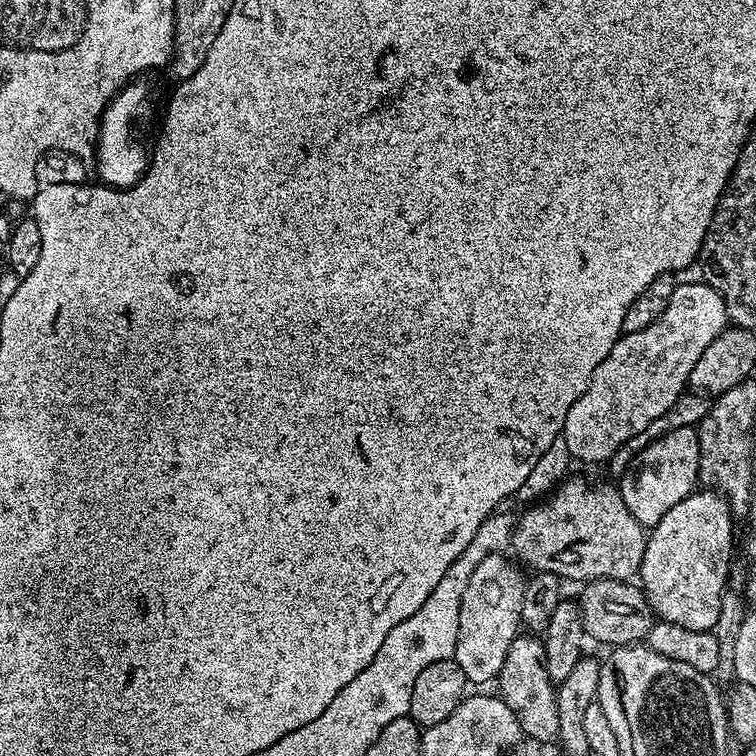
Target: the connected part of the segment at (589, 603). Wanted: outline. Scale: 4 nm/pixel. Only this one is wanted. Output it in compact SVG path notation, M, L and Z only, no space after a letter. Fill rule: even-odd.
M596 579L587 581L581 588L583 590L578 597L578 605L583 618L583 630L589 641L615 648L647 639L656 623L656 616L637 585L614 579Z

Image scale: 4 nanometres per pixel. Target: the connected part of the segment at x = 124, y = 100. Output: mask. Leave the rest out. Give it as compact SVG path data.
M136 78L125 84L108 104L100 120L94 165L98 172L97 179L107 187L132 188L147 171L147 151L144 152L134 138L134 122L148 92L142 81Z

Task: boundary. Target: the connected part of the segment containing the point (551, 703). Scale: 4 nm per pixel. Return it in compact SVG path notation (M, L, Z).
M520 634L512 642L498 677L498 695L510 706L520 723L521 733L540 744L559 741L558 706L556 688L546 674L546 658L543 641L530 634Z

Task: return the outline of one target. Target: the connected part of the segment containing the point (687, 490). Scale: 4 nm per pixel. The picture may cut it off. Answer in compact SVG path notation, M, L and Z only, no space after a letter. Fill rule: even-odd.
M696 428L670 430L645 446L619 477L618 491L626 510L639 524L654 526L662 522L666 510L678 506L697 491L700 479L700 434Z

